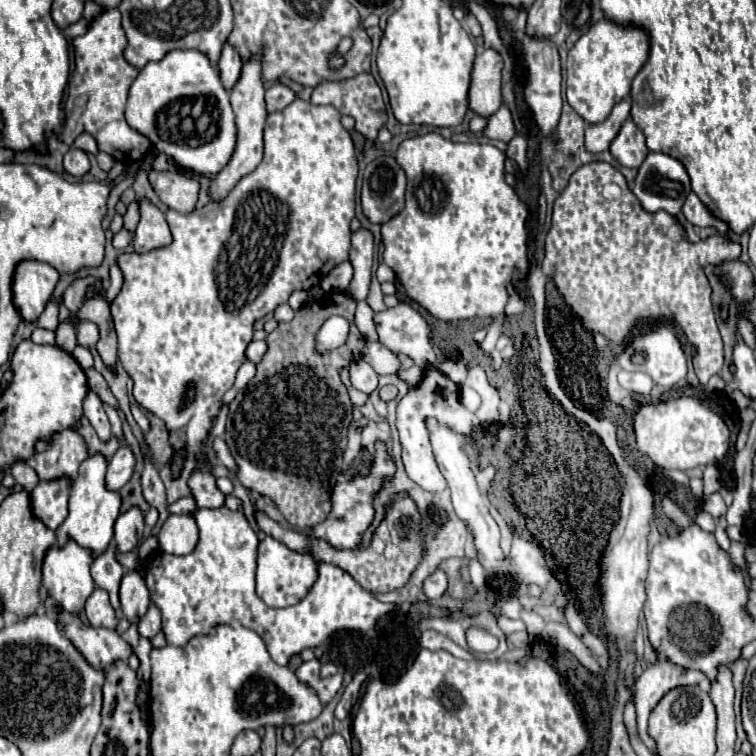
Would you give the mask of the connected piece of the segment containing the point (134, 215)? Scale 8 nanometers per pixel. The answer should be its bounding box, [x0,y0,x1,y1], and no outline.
[124,200,140,232]

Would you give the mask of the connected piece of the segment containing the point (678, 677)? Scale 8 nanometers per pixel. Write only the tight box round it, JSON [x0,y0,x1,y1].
[636,660,706,738]

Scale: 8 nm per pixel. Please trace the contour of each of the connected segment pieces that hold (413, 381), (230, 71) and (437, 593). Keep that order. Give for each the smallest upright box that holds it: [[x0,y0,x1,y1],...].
[[397,365,423,387],[218,44,242,92],[422,570,448,600]]

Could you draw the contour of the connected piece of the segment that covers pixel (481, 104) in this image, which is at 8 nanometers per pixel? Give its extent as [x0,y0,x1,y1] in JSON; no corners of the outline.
[468,50,502,116]

